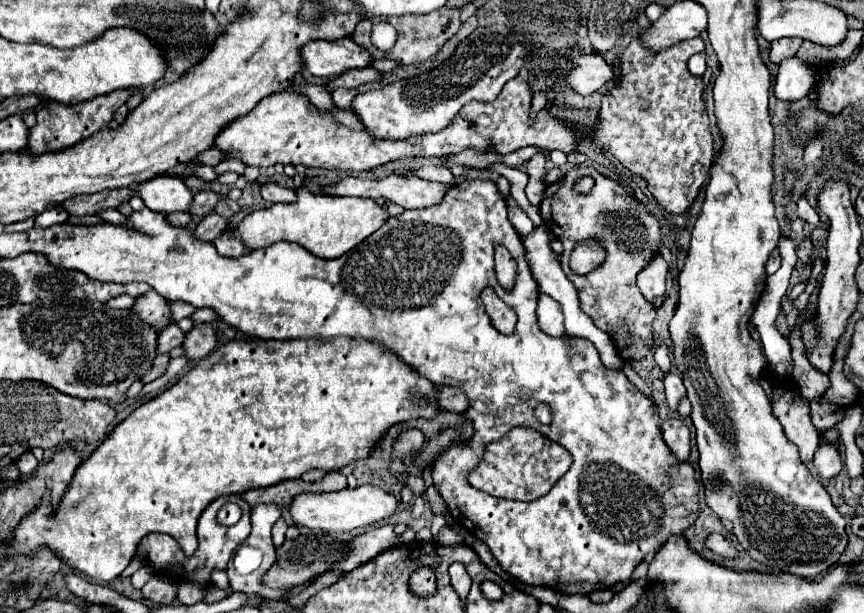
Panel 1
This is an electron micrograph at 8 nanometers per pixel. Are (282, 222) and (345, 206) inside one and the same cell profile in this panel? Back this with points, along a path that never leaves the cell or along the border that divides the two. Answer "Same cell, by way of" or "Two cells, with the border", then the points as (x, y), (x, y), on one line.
Same cell, by way of (312, 216)

